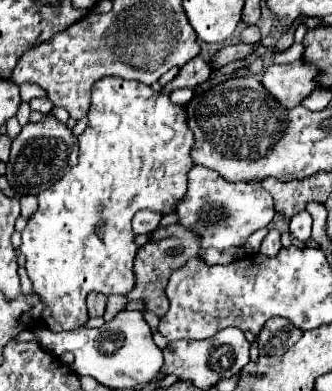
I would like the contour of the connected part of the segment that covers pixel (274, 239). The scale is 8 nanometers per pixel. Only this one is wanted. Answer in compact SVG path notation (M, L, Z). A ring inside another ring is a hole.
M271 229L261 243L261 253L265 253L267 257L275 257L279 249L281 249L281 233L277 229Z

